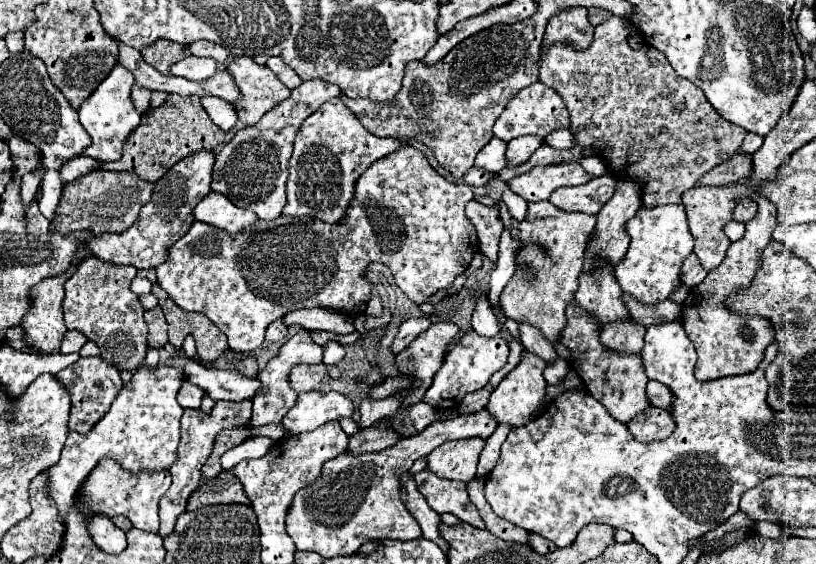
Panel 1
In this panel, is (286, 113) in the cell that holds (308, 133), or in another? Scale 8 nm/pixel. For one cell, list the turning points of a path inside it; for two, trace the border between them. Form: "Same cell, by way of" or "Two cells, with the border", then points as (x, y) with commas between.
Two cells, with the border (284, 209), (286, 204), (286, 185), (290, 174), (289, 160), (293, 153), (295, 136), (301, 124), (319, 106), (327, 102), (328, 99), (341, 97)

